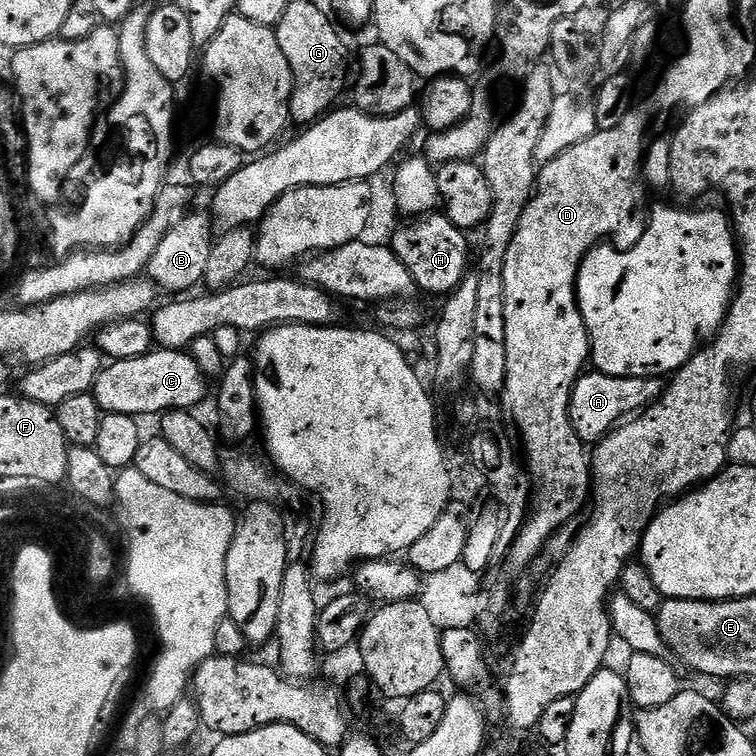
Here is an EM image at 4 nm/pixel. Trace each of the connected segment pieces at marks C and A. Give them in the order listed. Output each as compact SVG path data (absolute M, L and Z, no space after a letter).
M160 348L138 358L111 361L98 374L94 395L101 413L113 412L137 418L155 417L169 410L195 409L195 404L203 402L208 383L209 377L187 351Z
M595 370L585 371L572 387L568 403L570 422L585 445L595 445L597 440L602 439L625 418L647 408L661 391L661 381L656 378L643 380L633 376L607 376Z

